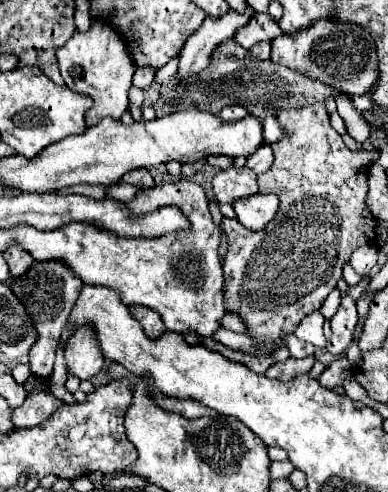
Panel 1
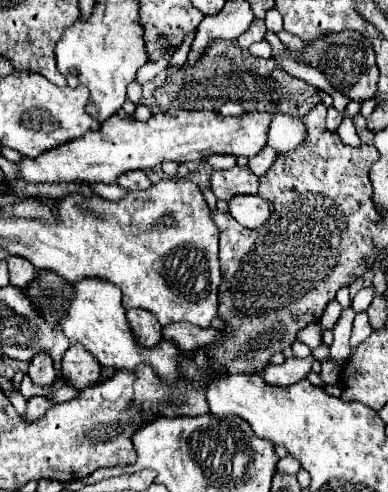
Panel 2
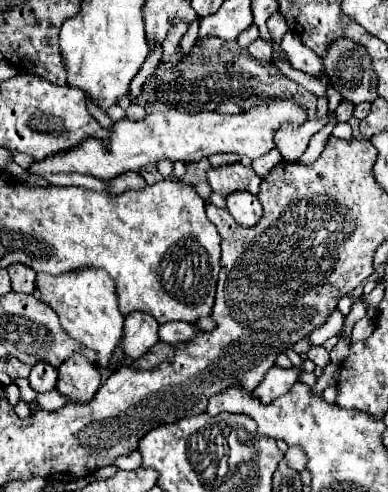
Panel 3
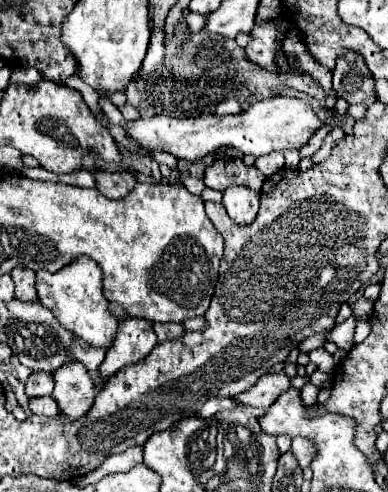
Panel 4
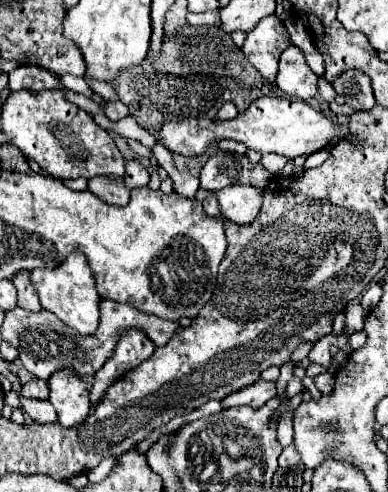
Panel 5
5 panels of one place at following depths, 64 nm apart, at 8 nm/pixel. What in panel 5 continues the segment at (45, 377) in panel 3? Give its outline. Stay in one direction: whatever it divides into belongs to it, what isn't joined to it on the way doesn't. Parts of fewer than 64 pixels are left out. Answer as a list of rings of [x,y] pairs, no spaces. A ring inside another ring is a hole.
[[[32,378],[30,382],[26,382],[22,386],[22,396],[24,398],[48,398],[48,382],[40,380],[40,378]]]

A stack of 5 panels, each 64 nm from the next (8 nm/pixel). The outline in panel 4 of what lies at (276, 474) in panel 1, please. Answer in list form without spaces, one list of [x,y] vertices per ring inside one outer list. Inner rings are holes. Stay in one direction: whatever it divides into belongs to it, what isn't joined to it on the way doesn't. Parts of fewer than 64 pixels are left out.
[[[294,438],[290,452],[296,456],[300,468],[308,468],[316,450],[314,450],[314,446],[312,446],[310,440],[306,440],[306,438]]]

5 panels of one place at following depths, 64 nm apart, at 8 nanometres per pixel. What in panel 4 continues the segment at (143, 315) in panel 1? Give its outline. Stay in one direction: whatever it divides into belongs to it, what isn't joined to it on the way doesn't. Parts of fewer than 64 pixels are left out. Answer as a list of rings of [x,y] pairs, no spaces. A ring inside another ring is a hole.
[[[128,316],[120,322],[116,340],[112,348],[108,350],[100,372],[104,378],[116,374],[120,368],[134,364],[150,354],[150,350],[156,346],[156,334],[150,320]]]

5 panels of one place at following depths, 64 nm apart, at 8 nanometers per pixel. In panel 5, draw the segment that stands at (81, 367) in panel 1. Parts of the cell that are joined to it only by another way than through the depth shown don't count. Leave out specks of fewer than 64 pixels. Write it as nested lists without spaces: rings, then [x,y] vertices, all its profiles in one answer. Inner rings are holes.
[[[64,368],[50,376],[50,402],[58,412],[58,422],[64,428],[78,426],[92,410],[88,384],[72,368]]]

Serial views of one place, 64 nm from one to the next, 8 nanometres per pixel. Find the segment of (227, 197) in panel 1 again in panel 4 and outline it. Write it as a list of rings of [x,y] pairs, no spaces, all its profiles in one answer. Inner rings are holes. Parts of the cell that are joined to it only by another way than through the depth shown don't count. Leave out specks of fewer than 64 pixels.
[[[220,158],[204,172],[204,184],[220,192],[228,186],[248,186],[259,192],[264,179],[255,166],[244,166],[240,158]]]

